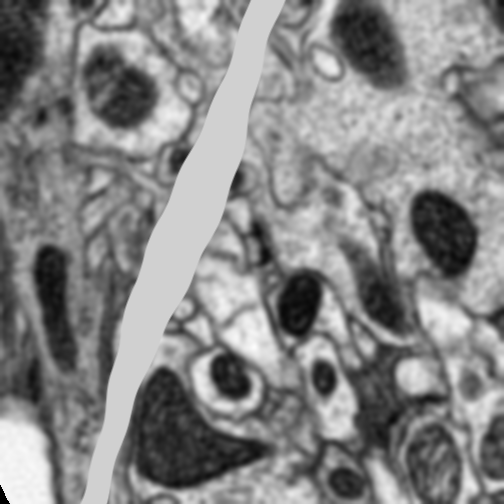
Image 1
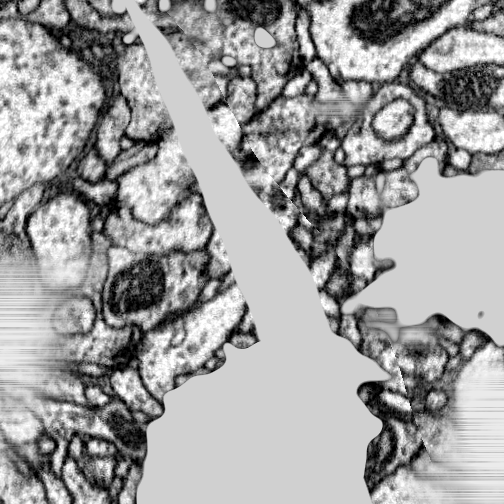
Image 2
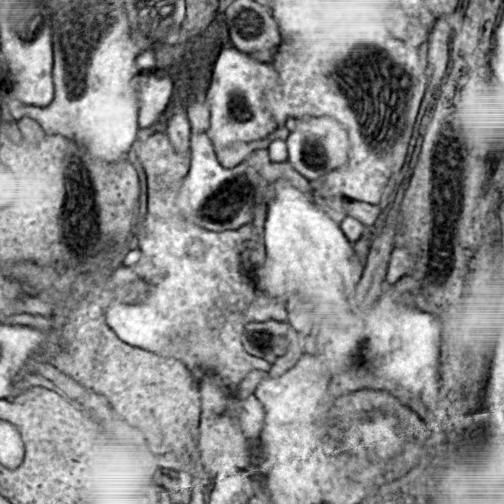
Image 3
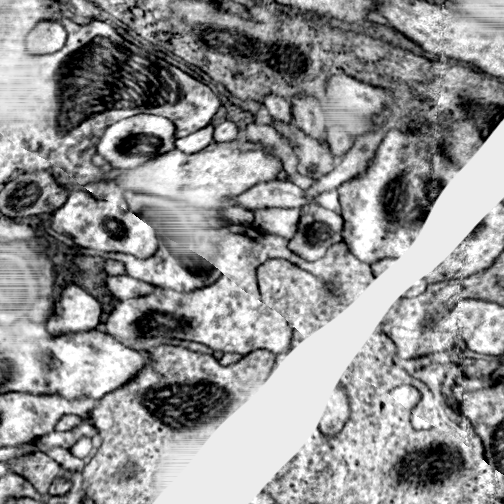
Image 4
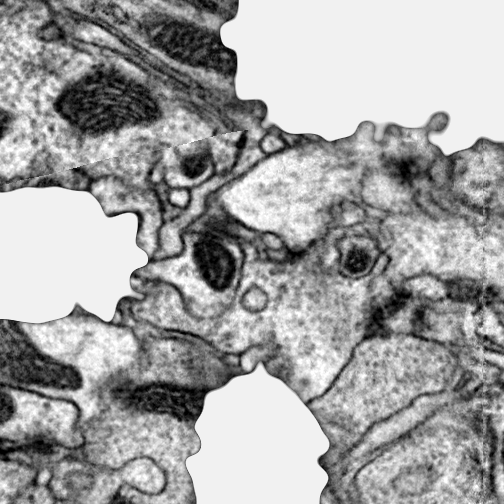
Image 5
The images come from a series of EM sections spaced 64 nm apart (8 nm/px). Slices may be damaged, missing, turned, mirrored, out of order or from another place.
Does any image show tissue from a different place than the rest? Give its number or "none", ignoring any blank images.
2

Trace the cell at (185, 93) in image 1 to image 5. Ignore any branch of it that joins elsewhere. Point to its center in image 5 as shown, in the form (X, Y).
(427, 287)

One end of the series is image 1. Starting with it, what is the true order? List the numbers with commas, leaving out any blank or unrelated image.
1, 4, 3, 5

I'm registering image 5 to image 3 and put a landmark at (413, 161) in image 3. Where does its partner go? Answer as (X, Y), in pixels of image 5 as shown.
(184, 81)

